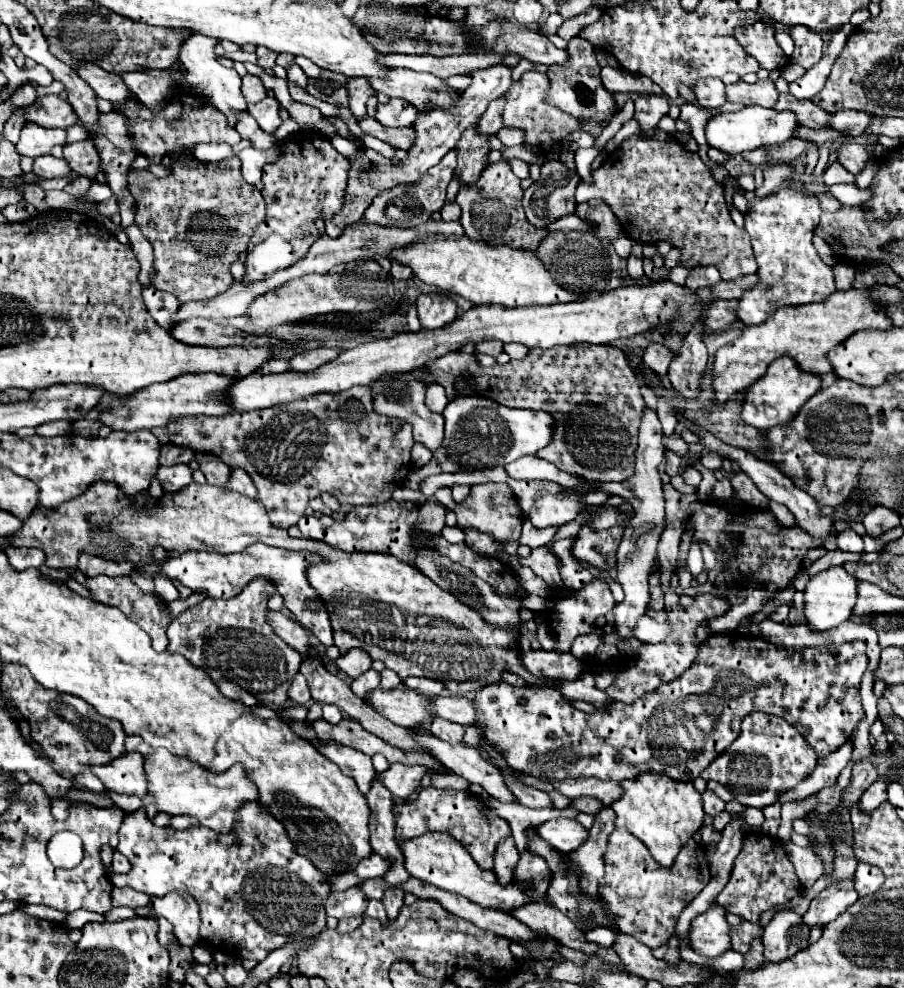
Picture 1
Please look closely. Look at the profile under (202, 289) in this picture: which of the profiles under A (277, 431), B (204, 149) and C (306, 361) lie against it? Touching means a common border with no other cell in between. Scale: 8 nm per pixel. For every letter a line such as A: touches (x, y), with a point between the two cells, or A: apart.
A: apart
B: touches (207, 162)
C: apart

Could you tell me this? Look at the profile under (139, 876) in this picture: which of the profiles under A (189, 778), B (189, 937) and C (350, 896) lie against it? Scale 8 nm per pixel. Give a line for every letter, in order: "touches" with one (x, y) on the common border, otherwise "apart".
A: touches (233, 820)
B: touches (189, 897)
C: touches (325, 904)

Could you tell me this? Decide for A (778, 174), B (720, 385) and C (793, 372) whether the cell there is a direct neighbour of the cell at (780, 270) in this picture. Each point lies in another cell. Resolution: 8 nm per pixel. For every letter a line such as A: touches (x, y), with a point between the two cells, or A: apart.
A: touches (770, 193)
B: touches (789, 305)
C: apart

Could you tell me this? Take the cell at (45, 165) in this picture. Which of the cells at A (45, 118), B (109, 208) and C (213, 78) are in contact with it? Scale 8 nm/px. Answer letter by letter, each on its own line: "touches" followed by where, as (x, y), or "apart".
A: apart
B: apart
C: apart

